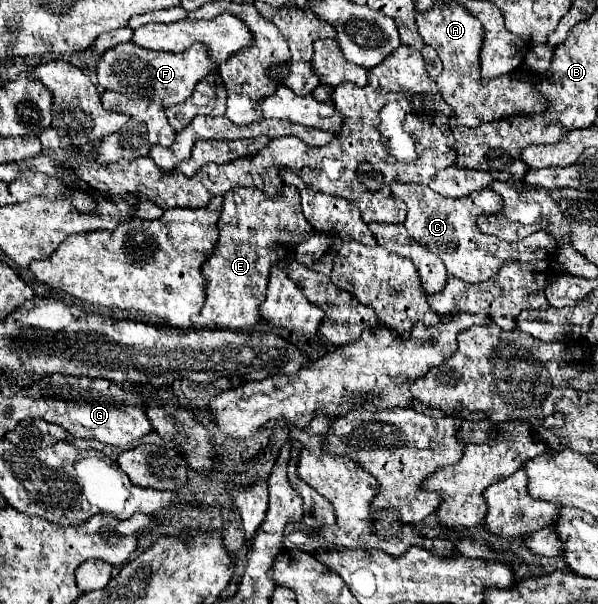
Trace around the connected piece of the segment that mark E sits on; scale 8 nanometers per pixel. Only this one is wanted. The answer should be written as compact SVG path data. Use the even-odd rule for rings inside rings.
M284 185L282 201L266 197L266 193L256 187L236 187L224 195L218 229L218 247L202 269L202 275L206 275L208 281L206 303L193 323L202 327L252 329L260 321L260 303L266 297L270 267L280 255L290 255L290 251L294 251L294 247L310 235L312 225L302 215L296 187Z

